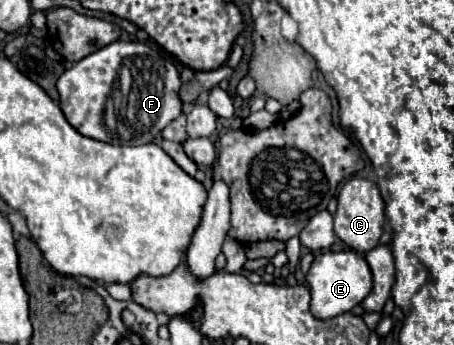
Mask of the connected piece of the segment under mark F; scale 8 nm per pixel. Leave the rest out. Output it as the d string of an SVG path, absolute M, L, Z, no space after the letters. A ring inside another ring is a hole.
M116 40L76 62L58 78L60 108L82 136L118 146L148 144L182 114L182 102L178 98L180 74L170 60L162 66L164 72L160 74L160 60L154 56L150 44ZM122 72L130 76L122 78Z

